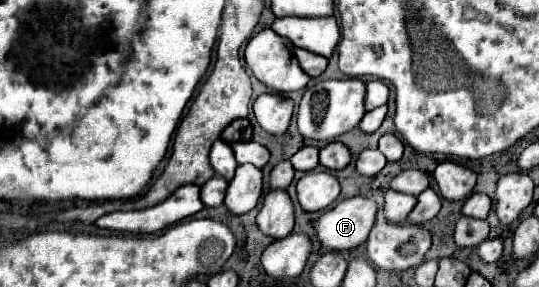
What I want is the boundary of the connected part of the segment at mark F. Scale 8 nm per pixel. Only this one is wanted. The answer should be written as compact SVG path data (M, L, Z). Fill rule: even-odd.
M355 196L337 202L331 210L323 212L315 222L315 234L321 246L333 252L343 252L361 246L373 224L377 204L371 198Z

